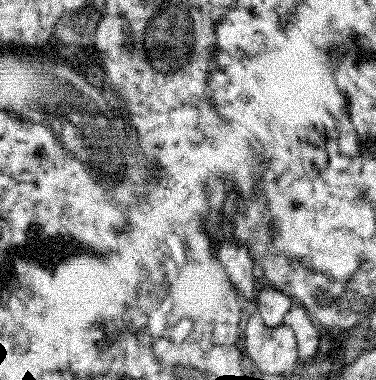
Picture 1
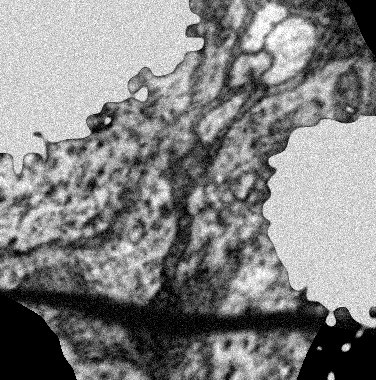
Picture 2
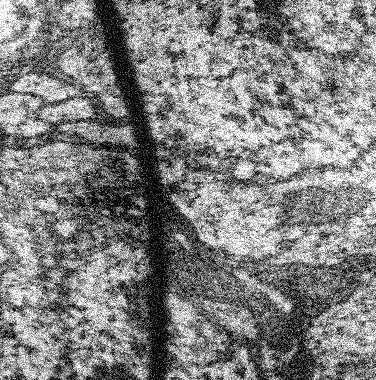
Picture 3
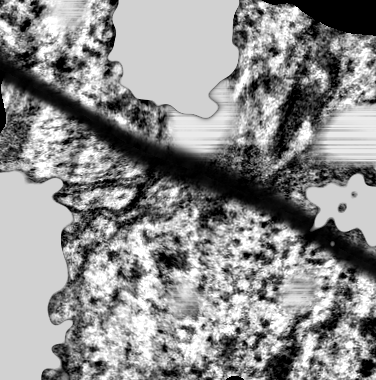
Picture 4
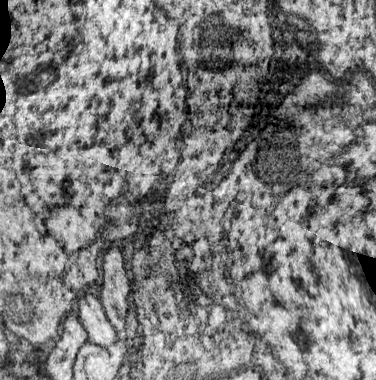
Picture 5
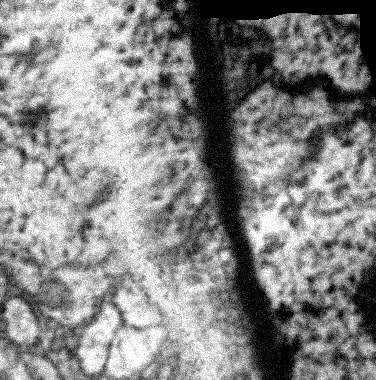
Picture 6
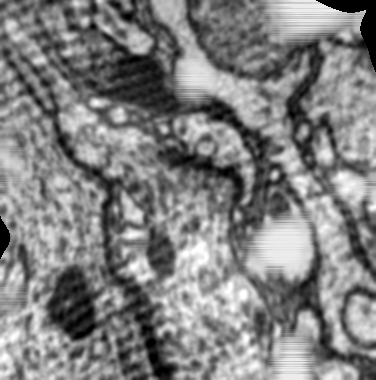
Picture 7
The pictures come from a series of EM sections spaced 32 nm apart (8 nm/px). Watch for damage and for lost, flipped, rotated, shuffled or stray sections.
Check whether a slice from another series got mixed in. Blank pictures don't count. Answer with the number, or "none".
7

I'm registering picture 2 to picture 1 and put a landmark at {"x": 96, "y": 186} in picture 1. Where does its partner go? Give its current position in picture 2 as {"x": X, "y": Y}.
{"x": 224, "y": 292}

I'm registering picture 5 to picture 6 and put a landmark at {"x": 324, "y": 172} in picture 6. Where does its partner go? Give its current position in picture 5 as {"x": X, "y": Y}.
{"x": 370, "y": 157}

